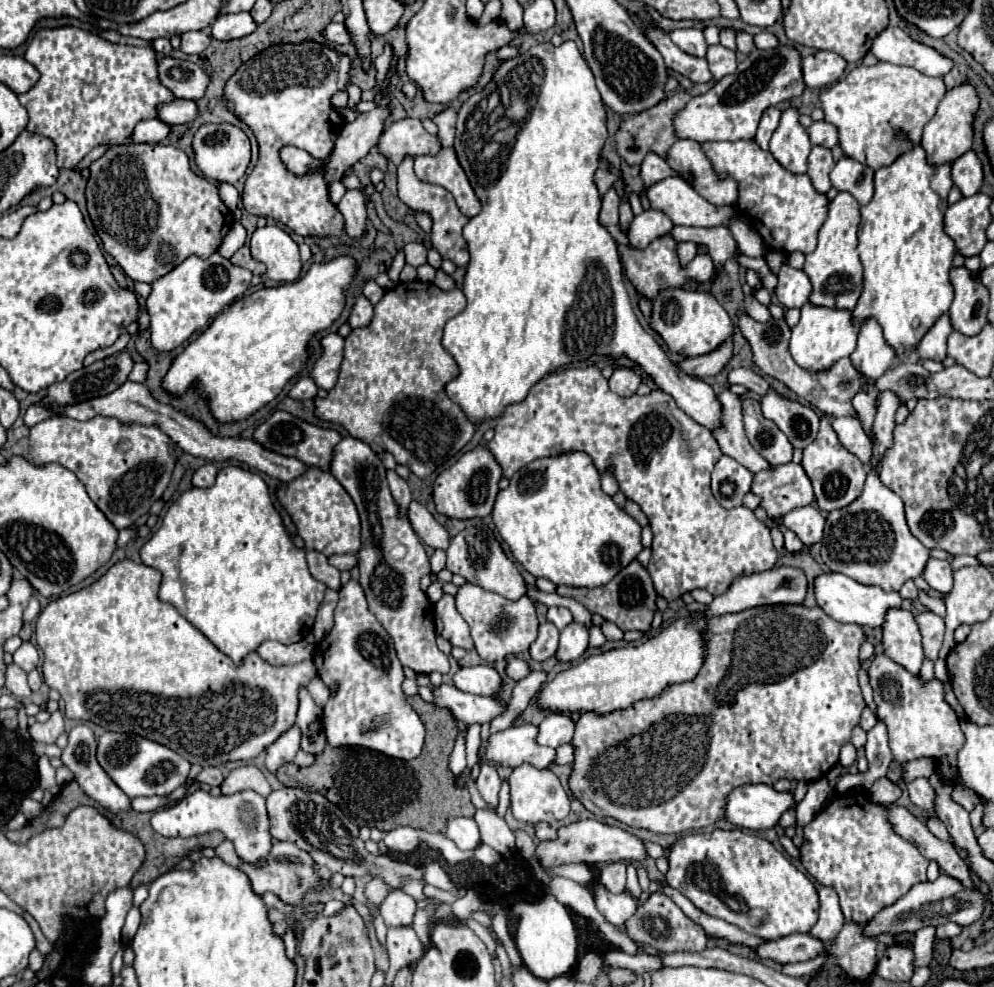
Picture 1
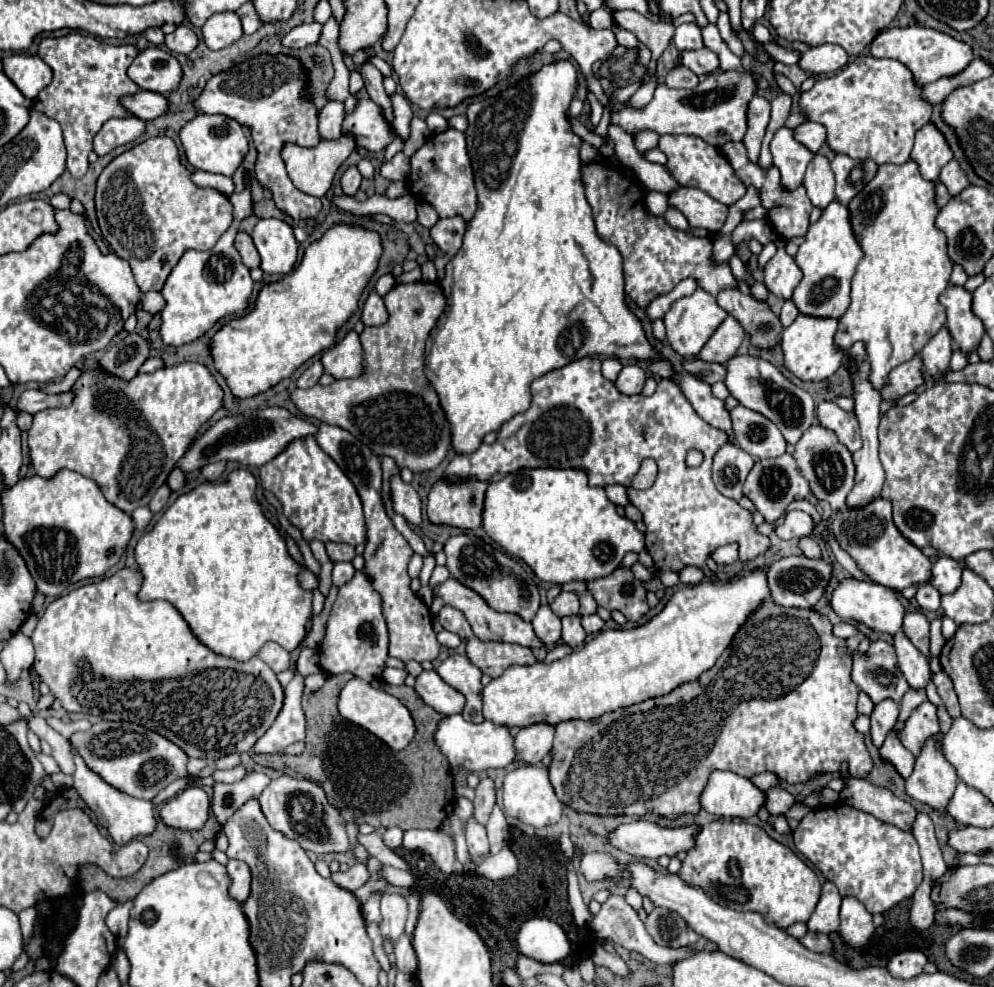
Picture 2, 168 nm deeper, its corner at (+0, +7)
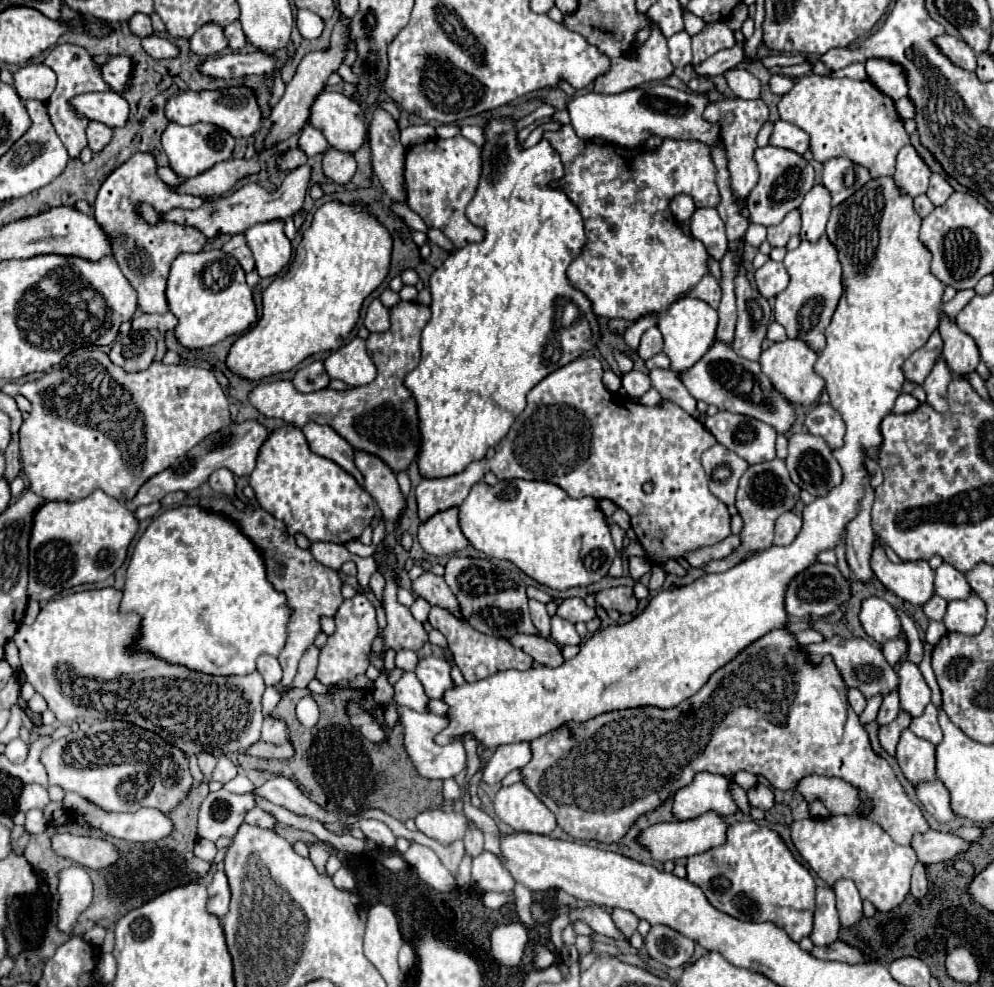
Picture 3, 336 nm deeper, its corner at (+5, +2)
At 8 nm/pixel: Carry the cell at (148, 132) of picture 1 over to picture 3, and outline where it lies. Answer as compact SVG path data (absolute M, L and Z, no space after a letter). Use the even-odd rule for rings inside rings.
M91 121L87 127L87 141L89 141L89 149L93 153L99 153L105 149L105 145L113 139L113 127L105 125L105 123L97 123Z

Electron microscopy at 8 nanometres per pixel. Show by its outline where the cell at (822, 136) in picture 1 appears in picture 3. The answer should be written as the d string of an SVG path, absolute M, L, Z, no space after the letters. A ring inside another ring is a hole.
M777 121L773 135L769 139L769 145L791 149L791 151L803 155L809 149L809 135L803 129L795 127L787 121Z

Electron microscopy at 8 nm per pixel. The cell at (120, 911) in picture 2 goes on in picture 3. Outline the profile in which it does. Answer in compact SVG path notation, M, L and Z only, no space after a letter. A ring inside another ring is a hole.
M95 925L95 927L93 927L91 931L87 931L83 937L85 937L85 941L89 941L91 945L101 947L103 941L105 941L105 935L107 935L107 929L101 927L101 925Z

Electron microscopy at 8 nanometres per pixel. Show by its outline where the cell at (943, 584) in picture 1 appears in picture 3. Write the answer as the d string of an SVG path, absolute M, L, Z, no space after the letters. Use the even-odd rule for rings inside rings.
M943 563L935 571L935 593L947 601L953 599L965 599L969 595L971 587L965 581L965 575L951 567L949 563Z

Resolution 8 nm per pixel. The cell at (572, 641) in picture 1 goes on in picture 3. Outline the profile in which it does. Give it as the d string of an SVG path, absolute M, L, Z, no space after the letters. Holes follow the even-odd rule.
M561 617L551 619L551 639L561 647L563 645L581 645L581 637L577 635L575 625Z

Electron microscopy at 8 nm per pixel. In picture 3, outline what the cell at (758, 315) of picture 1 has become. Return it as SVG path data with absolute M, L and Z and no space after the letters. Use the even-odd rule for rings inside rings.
M563 125L561 131L553 133L553 131L547 131L545 133L545 139L549 139L549 143L559 151L561 155L561 161L563 161L563 167L565 167L565 177L563 177L563 183L561 187L565 189L567 197L579 207L581 215L585 217L585 225L587 225L587 245L583 249L583 253L569 265L569 271L567 271L567 277L571 281L573 287L581 289L593 303L593 311L599 315L599 317L609 317L609 319L627 319L627 321L633 321L633 319L639 319L643 317L645 313L649 311L667 311L673 301L685 297L689 293L689 289L693 289L693 285L697 285L697 281L701 281L701 277L705 277L705 273L709 273L709 267L707 267L707 261L709 261L709 253L705 249L705 245L699 241L699 239L693 239L691 235L687 235L685 231L681 231L677 227L677 219L671 215L669 211L669 201L673 199L673 195L677 193L687 193L691 195L698 207L717 207L719 204L719 191L717 191L717 185L715 185L715 165L711 161L711 153L709 153L709 147L703 145L703 143L697 143L697 141L673 141L673 139L665 139L663 145L655 151L645 151L643 147L633 151L633 149L621 149L619 145L595 145L591 141L585 141L585 139L579 139L573 131L571 125Z

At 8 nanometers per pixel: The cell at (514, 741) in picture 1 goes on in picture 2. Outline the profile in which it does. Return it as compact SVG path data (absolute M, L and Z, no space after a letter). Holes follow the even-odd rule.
M462 714L444 716L434 732L434 742L438 750L446 756L450 768L462 766L468 772L476 772L488 768L504 768L514 762L514 738L510 736L508 728L498 728L488 720L484 720L482 724L474 724L464 720Z

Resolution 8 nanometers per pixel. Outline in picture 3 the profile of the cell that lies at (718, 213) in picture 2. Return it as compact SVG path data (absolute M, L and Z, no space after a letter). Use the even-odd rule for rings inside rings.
M695 209L693 217L689 219L689 229L693 237L703 241L709 255L715 261L721 261L725 257L727 249L727 237L725 237L725 225L717 213L717 209Z

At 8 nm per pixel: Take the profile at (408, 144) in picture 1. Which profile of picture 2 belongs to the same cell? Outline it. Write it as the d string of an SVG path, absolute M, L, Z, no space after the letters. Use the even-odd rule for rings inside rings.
M358 98L356 110L344 116L342 134L352 136L358 146L372 152L384 150L396 138L396 132L386 128L382 112L378 112L378 106L370 98Z

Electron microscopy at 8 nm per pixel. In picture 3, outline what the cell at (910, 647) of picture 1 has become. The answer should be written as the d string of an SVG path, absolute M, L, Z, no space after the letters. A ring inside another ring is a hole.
M903 661L897 669L897 675L899 675L901 709L911 713L911 717L921 715L925 705L931 701L931 689L927 687L923 673L915 663Z

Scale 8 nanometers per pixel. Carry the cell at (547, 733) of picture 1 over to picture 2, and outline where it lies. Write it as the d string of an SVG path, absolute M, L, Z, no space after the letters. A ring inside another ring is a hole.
M532 724L530 728L520 728L514 738L516 762L536 764L540 762L552 748L554 726L548 724Z

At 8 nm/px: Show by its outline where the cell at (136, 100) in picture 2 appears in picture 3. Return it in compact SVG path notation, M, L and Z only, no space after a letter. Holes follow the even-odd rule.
M115 91L105 93L83 93L71 101L79 115L105 123L109 127L125 127L129 119L129 103Z

